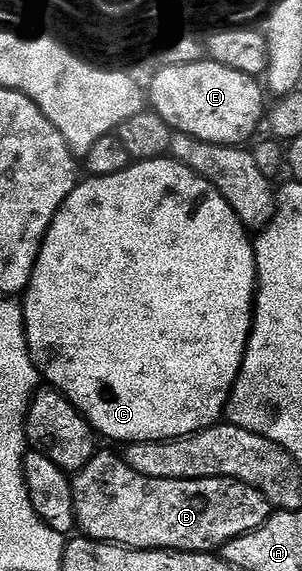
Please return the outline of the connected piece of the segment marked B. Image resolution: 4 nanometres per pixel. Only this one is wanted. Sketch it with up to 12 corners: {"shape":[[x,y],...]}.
{"shape":[[99,450],[73,476],[87,539],[217,552],[268,497],[235,479],[157,479]]}

